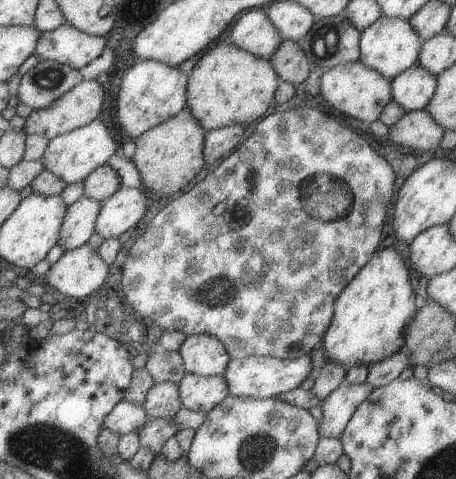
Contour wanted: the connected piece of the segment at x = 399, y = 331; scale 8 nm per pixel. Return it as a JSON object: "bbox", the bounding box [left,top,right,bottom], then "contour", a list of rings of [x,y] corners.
{"bbox":[322,247,419,371],"contour":[[[394,247],[379,248],[373,252],[368,262],[336,297],[334,314],[322,339],[322,349],[326,360],[339,364],[348,371],[356,365],[372,366],[404,350],[407,326],[419,309],[415,301],[417,294],[410,284],[412,282],[408,266],[404,264],[402,257]]]}

